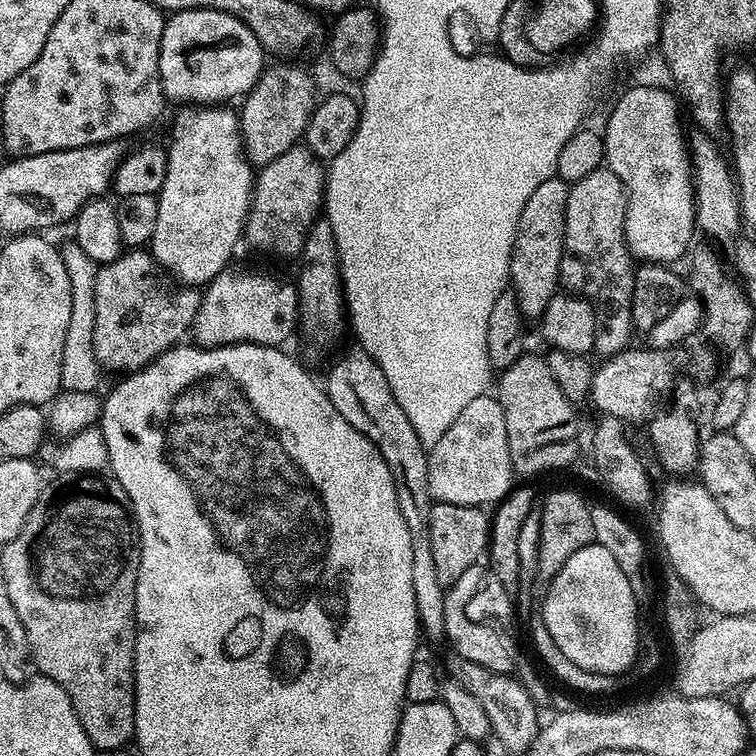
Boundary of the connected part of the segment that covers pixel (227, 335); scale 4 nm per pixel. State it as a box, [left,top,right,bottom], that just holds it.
[190,266,300,348]

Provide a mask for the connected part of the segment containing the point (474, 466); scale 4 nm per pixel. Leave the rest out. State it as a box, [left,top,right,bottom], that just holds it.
[428,395,514,506]

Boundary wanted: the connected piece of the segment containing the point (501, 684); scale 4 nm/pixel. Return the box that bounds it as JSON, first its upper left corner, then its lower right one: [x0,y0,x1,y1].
[443,651,538,754]

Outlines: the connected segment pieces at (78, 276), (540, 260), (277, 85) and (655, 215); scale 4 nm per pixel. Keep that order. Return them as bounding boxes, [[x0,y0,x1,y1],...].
[[59,238,102,393],[510,176,570,322],[239,62,318,166],[602,84,698,266]]

